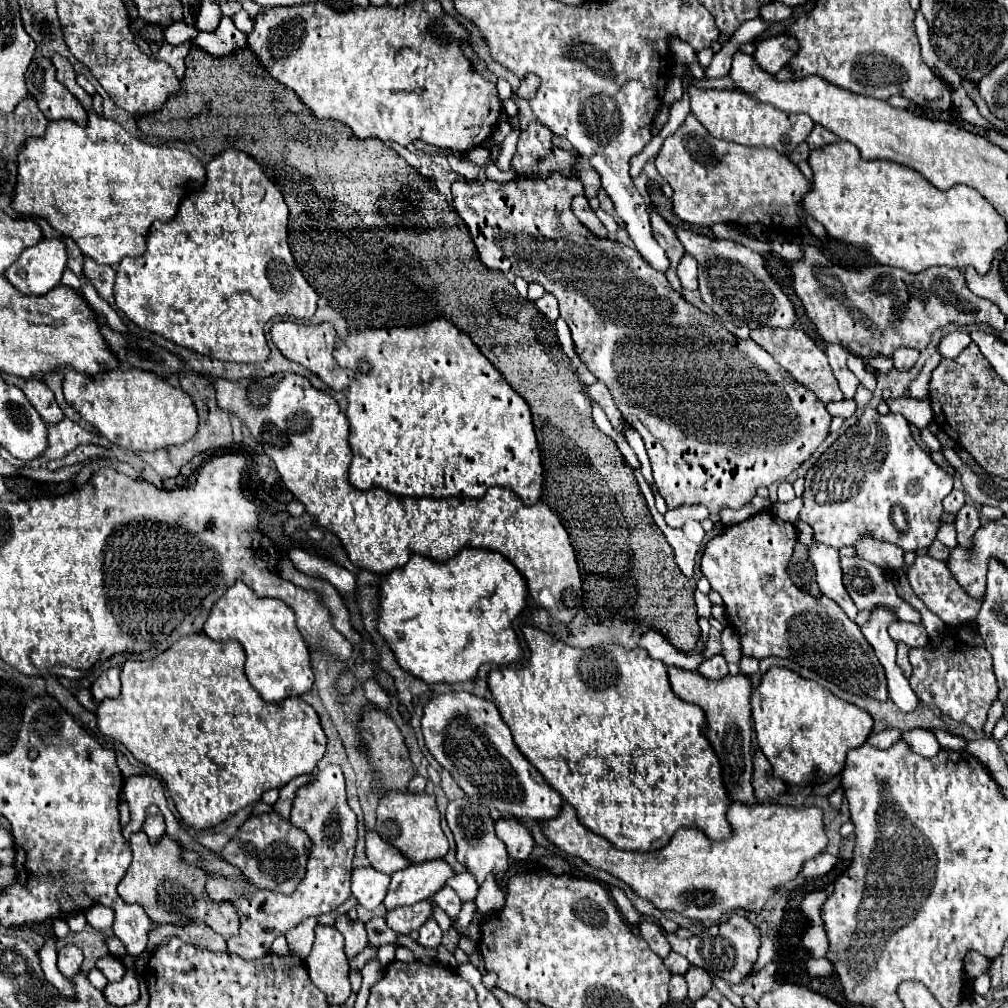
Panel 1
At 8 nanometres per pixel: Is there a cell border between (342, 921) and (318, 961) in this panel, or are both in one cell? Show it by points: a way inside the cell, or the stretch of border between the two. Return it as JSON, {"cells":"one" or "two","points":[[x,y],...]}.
{"cells":"two","points":[[334,926],[344,936],[344,951],[348,959]]}

